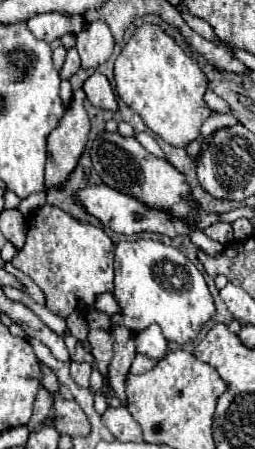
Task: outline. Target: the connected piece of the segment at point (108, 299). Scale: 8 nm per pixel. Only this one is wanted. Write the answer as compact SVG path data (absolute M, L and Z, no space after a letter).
M104 292L104 294L100 294L100 296L96 296L96 304L94 304L98 310L102 310L102 312L106 312L106 314L116 314L116 312L120 312L120 308L118 308L118 302L114 300L114 296L110 294L110 292Z

